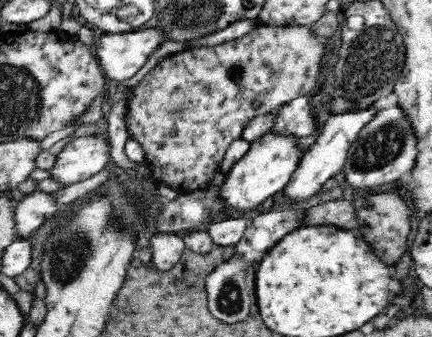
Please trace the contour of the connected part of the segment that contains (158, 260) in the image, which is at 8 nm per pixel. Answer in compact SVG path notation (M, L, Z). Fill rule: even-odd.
M172 232L156 233L148 242L152 253L151 263L160 271L172 269L186 249L184 240Z

